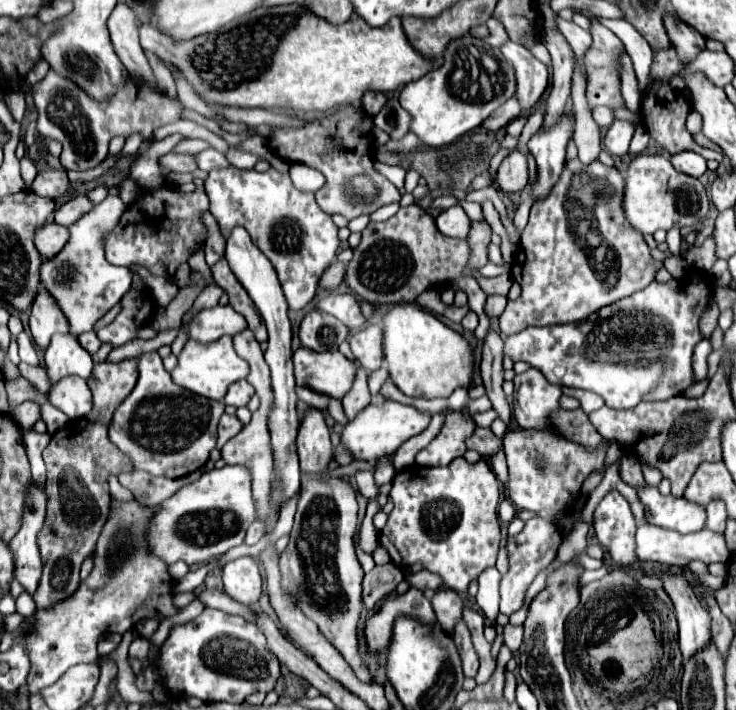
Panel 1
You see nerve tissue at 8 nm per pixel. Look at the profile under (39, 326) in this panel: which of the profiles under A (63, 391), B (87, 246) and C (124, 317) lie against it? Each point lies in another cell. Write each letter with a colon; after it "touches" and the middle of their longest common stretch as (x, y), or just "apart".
A: apart
B: touches (48, 292)
C: apart

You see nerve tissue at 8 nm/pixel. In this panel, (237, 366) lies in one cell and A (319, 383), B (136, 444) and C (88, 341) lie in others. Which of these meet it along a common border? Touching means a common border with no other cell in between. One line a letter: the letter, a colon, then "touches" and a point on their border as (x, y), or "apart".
A: apart
B: touches (192, 390)
C: apart

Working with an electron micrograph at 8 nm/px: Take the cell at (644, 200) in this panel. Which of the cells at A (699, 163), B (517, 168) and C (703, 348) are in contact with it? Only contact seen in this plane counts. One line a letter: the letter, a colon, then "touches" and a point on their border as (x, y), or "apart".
A: touches (681, 171)
B: apart
C: apart

